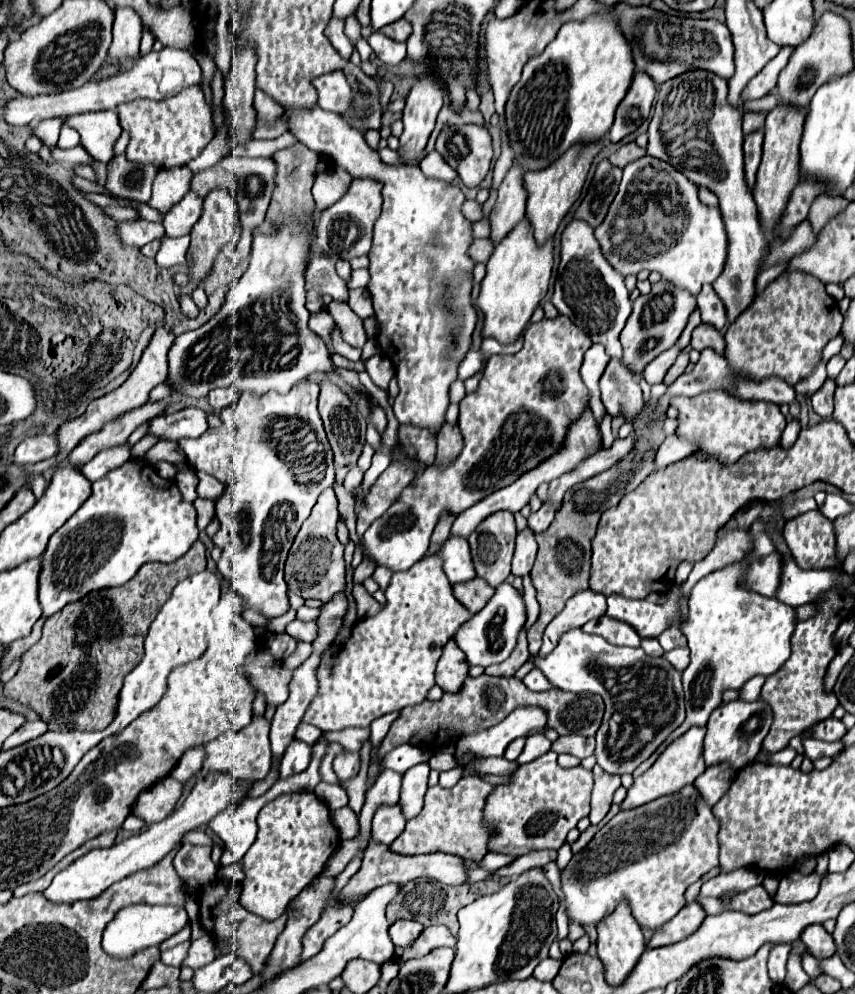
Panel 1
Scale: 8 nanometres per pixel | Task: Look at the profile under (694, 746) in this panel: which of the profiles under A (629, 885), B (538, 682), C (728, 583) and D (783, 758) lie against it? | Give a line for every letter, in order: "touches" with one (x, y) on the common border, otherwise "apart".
A: touches (657, 799)
B: apart
C: touches (694, 726)
D: apart

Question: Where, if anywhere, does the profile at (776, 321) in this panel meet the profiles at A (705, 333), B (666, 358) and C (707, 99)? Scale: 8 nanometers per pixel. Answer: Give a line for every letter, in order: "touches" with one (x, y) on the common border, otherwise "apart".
A: touches (725, 344)
B: apart
C: touches (744, 310)

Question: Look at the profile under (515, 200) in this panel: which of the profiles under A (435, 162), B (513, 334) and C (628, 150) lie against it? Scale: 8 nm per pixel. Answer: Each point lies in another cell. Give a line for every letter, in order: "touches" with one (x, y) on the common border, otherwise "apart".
A: apart
B: touches (509, 231)
C: apart

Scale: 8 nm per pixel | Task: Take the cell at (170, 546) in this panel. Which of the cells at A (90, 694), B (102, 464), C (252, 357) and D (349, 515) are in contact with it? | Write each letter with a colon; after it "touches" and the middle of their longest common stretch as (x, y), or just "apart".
A: touches (125, 583)
B: touches (110, 470)
C: apart
D: apart

